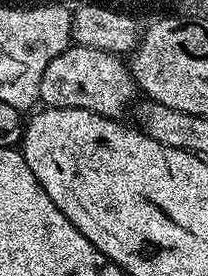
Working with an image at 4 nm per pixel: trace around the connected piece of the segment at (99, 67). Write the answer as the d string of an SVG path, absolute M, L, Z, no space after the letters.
M72 44L72 45L69 45L68 49L62 51L58 56L54 56L54 60L50 60L50 64L46 64L46 72L42 72L42 84L40 85L39 101L43 103L45 107L48 107L48 108L70 108L71 110L89 110L90 112L94 112L95 114L100 114L103 118L114 118L114 119L120 120L125 117L123 114L127 112L128 105L130 105L131 102L135 100L136 94L138 98L138 87L136 85L136 81L133 80L132 78L132 71L130 69L129 63L125 61L123 57L111 54L110 52L106 52L105 50L99 50L98 48L86 48L85 46L77 46L75 44Z

